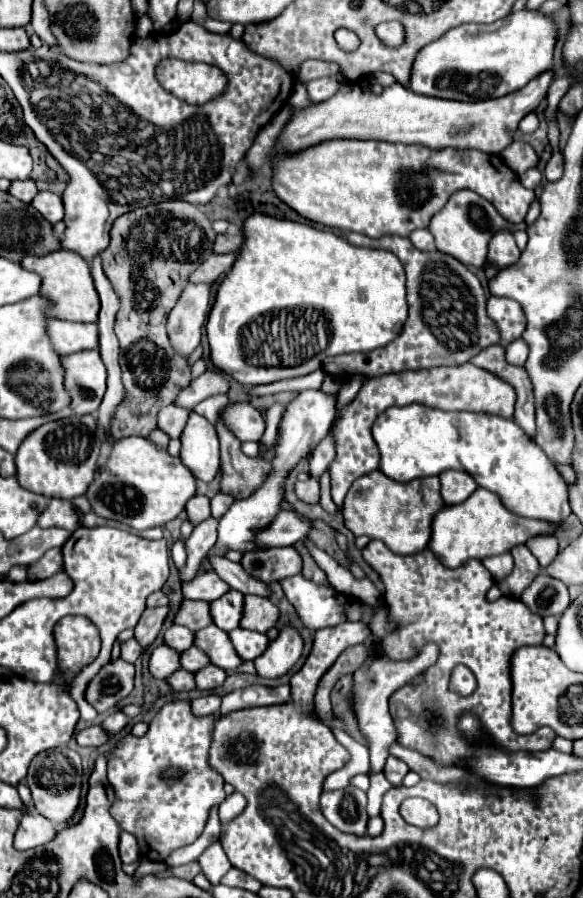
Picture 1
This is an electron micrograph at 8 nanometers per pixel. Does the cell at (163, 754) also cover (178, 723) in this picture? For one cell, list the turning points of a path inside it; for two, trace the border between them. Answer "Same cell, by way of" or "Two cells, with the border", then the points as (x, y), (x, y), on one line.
Same cell, by way of (167, 734)

